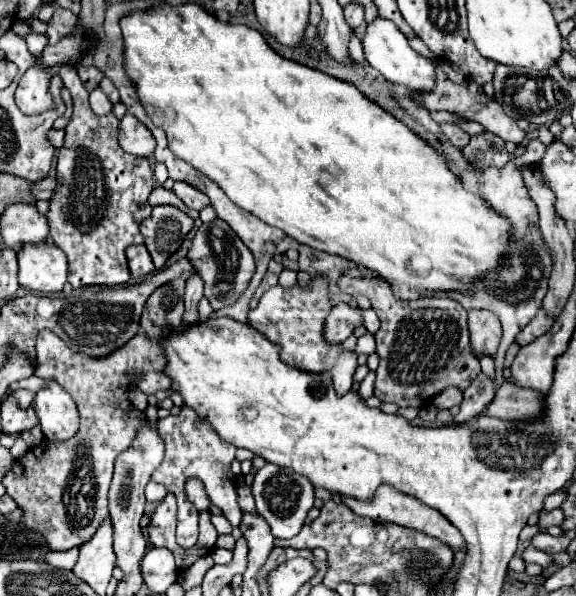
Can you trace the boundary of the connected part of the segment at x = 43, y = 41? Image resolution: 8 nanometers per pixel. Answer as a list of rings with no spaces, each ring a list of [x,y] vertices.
[[[33,30],[27,34],[25,38],[27,46],[29,46],[29,52],[33,52],[35,56],[41,54],[41,50],[47,46],[47,34],[35,34]]]

